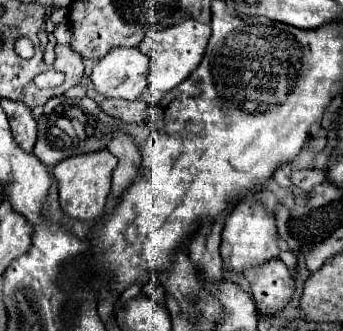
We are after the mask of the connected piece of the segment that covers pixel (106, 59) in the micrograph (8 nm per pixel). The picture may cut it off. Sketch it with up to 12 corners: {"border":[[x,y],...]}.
{"border":[[113,48],[89,78],[105,98],[137,100],[147,86],[139,48]]}

